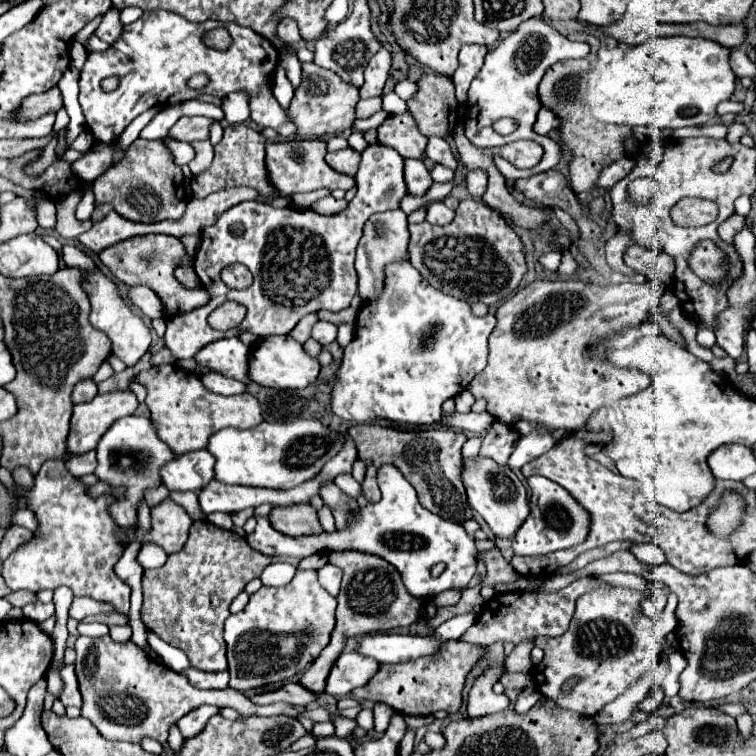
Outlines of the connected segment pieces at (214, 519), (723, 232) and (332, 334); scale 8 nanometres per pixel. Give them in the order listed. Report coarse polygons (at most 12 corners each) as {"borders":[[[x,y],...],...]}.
{"borders":[[[212,513],[206,517],[222,529],[232,529],[228,513]],[[734,213],[718,227],[720,239],[732,243],[746,217]],[[318,321],[312,339],[322,347],[336,339],[336,325]]]}

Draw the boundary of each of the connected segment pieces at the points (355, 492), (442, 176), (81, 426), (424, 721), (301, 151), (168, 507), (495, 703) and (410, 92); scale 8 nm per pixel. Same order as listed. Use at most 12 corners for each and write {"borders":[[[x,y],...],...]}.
{"borders":[[[352,475],[336,477],[334,483],[352,499],[358,499],[362,487]],[[442,165],[430,171],[436,183],[452,181],[454,171]],[[132,391],[74,407],[68,453],[96,449],[110,425],[138,407]],[[404,715],[404,721],[410,729],[430,725],[434,715],[416,717]],[[326,141],[266,143],[272,185],[284,193],[344,189],[354,177],[324,161]],[[166,499],[152,509],[144,541],[168,553],[186,543],[192,523],[178,503]],[[490,665],[468,695],[468,717],[504,711],[510,701],[492,685],[506,673]],[[400,81],[394,93],[408,101],[418,85],[414,81]]]}

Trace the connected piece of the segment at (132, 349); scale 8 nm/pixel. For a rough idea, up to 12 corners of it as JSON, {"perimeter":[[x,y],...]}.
{"perimeter":[[76,245],[62,247],[70,267],[90,271],[84,289],[90,321],[112,353],[134,367],[150,349],[150,329],[118,287]]}

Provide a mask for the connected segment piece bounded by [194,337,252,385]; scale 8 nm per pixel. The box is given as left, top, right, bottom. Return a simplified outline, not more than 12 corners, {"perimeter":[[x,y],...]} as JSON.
{"perimeter":[[238,337],[208,345],[194,359],[248,385],[246,347]]}

